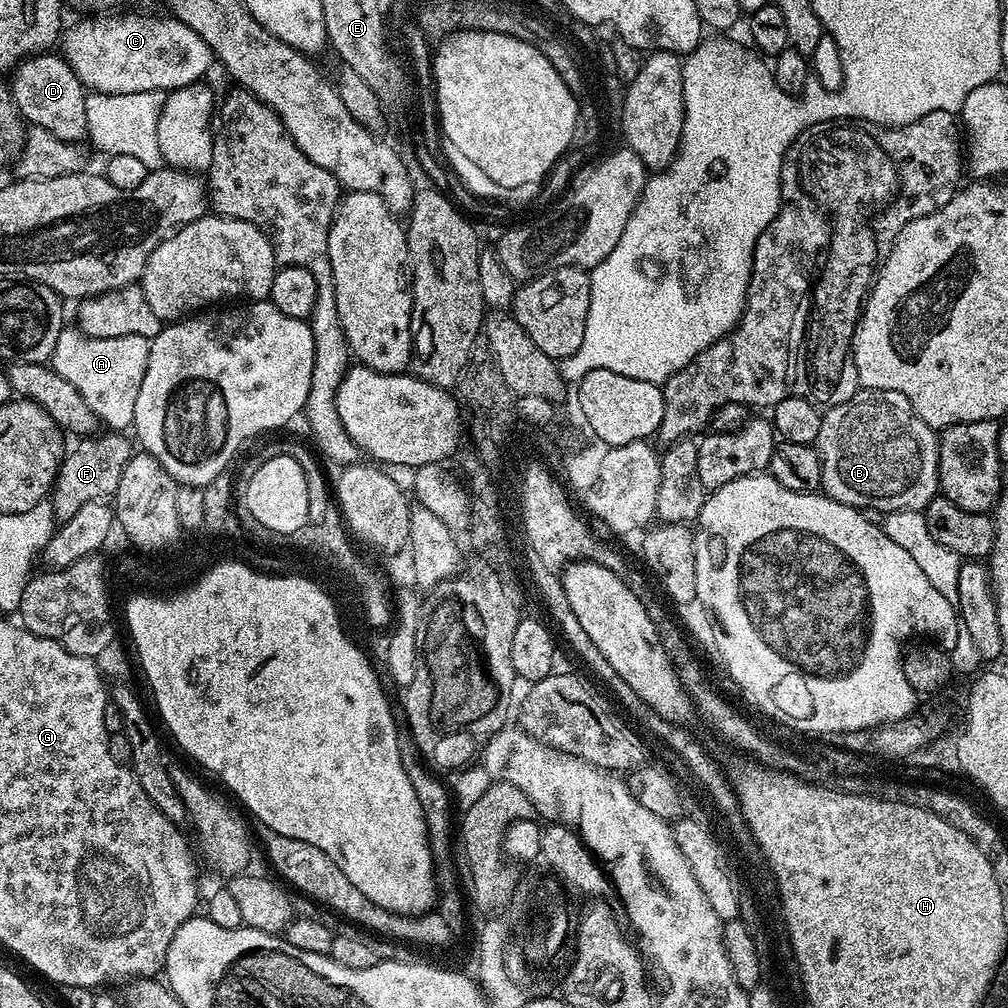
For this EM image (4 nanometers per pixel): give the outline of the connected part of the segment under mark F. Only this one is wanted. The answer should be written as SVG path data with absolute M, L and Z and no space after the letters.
M107 431L79 439L72 450L61 459L56 481L50 494L50 503L57 519L66 522L88 501L106 500L115 495L118 480L130 456L133 455L129 440L120 432Z

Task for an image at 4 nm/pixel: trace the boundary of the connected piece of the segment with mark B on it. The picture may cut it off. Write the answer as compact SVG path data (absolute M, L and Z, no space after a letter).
M860 388L856 390L856 393L849 400L844 400L841 404L834 405L829 412L825 411L822 415L822 430L818 430L818 438L814 447L820 454L820 465L822 466L820 488L822 489L823 495L829 496L830 499L837 500L843 504L849 504L851 508L859 508L861 510L873 508L874 511L880 512L879 514L897 512L898 510L923 512L929 502L940 492L940 479L938 478L938 450L940 449L940 441L938 439L937 429L931 428L926 422L922 422L922 418L918 418L916 411L910 406L906 394L902 394L898 390Z

